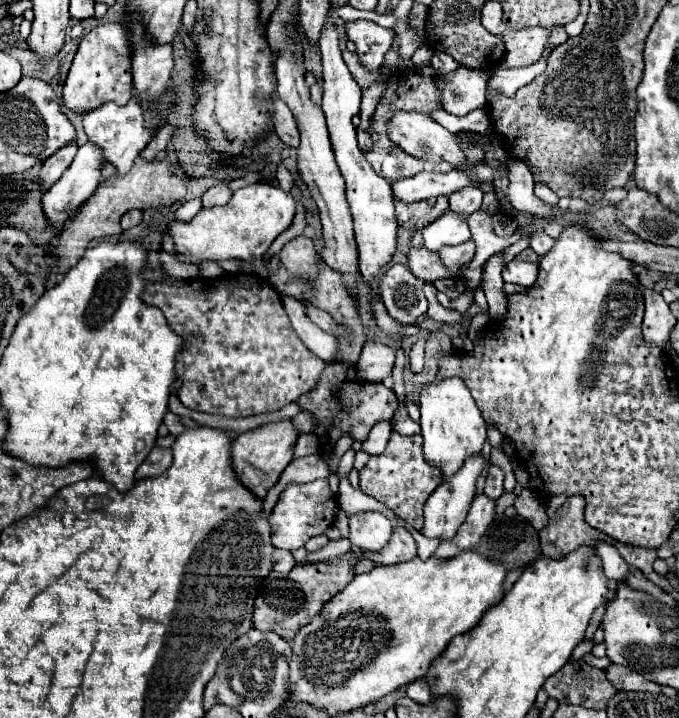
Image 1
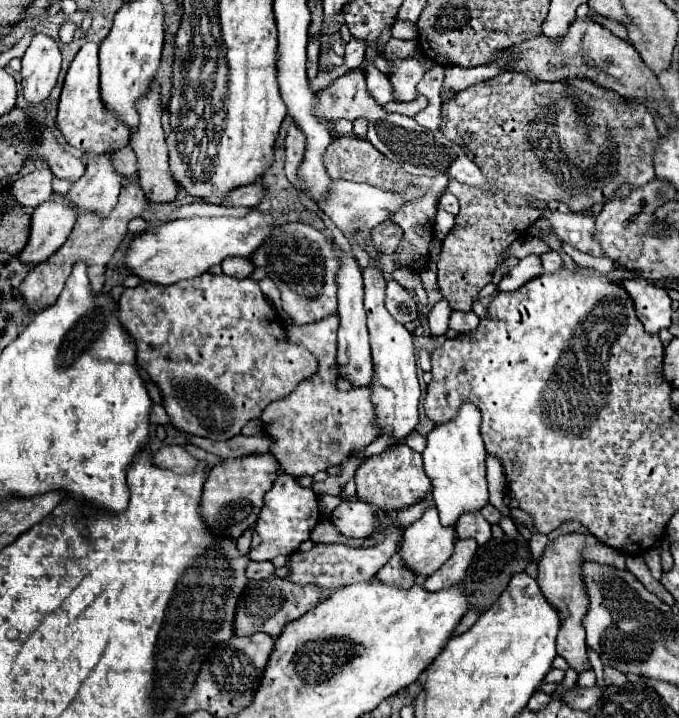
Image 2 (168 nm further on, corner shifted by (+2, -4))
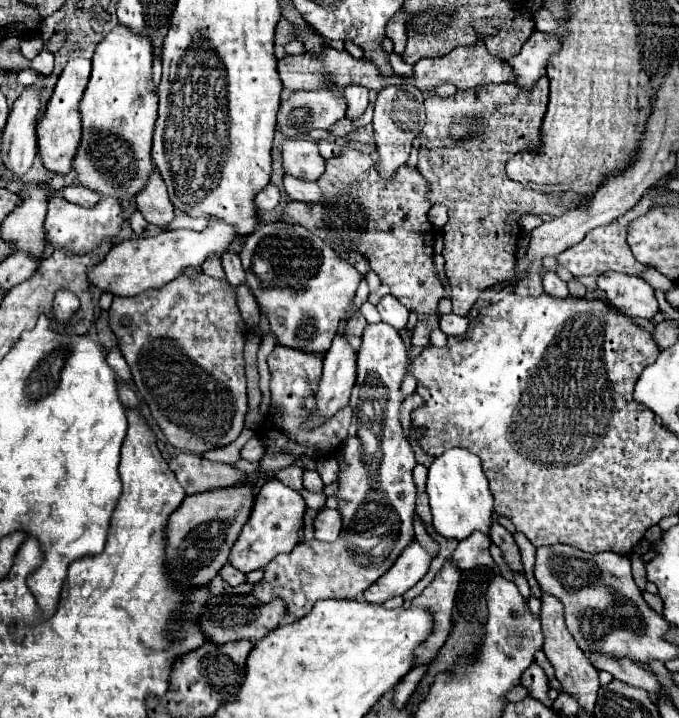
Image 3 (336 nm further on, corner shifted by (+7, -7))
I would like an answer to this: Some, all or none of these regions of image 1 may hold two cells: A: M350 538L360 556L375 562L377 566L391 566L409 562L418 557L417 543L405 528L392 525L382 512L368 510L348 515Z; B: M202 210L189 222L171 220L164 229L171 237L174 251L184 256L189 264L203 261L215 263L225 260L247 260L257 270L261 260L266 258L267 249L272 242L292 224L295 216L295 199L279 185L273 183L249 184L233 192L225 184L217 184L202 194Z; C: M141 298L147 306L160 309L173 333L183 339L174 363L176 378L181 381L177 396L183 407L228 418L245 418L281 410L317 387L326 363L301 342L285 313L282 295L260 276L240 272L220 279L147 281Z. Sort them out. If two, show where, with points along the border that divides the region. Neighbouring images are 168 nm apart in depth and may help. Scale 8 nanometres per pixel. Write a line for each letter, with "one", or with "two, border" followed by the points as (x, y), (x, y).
A: two, border (395, 526), (388, 542), (383, 547), (378, 550), (366, 548), (357, 550)
B: two, border (234, 192), (223, 205), (203, 208)
C: one

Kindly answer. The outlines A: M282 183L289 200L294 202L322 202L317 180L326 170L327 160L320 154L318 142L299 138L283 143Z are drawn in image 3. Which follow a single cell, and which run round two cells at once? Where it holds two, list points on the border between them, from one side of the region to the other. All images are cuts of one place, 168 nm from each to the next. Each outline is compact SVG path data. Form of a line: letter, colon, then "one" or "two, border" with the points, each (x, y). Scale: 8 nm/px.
A: two, border (284, 172), (298, 178), (316, 182)

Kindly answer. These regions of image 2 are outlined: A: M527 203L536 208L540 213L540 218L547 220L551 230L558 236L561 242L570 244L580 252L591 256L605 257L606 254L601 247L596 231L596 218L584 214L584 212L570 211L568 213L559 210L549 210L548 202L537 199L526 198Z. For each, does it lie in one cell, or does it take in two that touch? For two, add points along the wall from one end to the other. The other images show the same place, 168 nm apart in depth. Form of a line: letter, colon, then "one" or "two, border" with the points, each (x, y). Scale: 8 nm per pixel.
A: one

